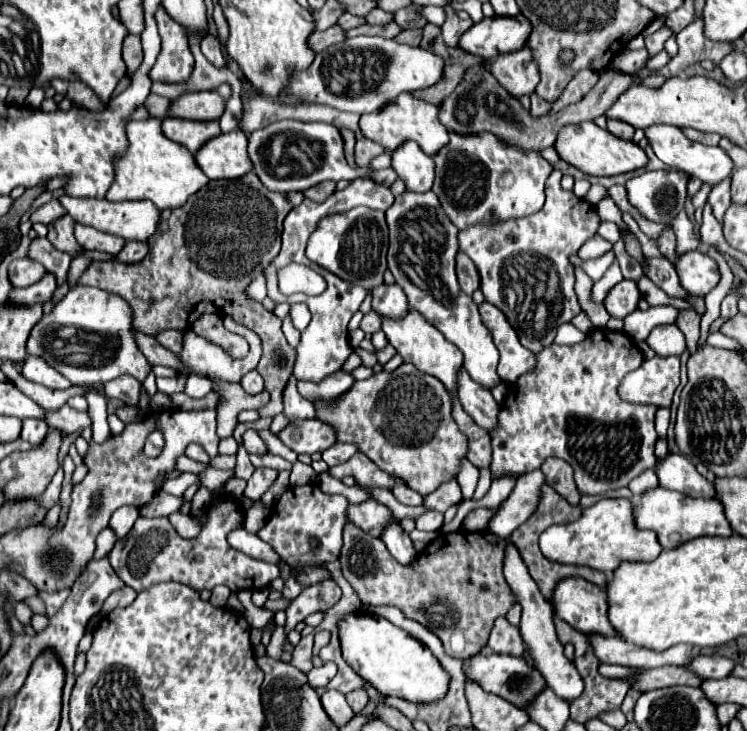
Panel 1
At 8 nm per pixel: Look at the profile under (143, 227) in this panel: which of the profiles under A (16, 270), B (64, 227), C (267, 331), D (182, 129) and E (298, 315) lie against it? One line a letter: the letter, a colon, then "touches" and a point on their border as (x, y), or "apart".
A: apart
B: touches (72, 218)
C: touches (156, 228)
D: apart
E: apart

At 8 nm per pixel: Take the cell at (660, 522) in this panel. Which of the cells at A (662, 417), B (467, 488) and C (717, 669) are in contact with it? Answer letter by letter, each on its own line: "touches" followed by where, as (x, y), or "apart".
A: apart
B: apart
C: apart

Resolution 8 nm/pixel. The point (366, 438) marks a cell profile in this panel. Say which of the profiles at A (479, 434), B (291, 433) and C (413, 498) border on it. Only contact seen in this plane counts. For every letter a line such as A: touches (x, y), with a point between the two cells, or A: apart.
A: touches (459, 429)
B: touches (330, 427)
C: touches (413, 489)

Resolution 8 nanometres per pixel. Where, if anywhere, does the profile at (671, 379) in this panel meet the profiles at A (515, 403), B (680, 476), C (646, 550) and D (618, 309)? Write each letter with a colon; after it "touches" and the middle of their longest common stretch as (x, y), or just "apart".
A: touches (629, 401)
B: apart
C: apart
D: apart

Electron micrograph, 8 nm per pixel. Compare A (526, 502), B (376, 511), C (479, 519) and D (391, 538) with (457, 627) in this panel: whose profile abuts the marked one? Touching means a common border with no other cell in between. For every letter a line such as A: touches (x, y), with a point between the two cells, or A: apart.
A: touches (496, 534)
B: touches (362, 530)
C: touches (476, 530)
D: touches (394, 557)

